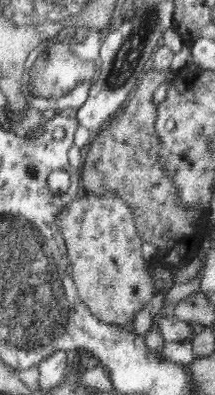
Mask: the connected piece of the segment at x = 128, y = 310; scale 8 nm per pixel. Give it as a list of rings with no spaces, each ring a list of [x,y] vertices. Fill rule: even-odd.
[[[78,188],[70,205],[58,213],[58,226],[66,242],[69,273],[80,299],[103,323],[132,327],[134,315],[154,297],[154,283],[144,259],[133,210],[117,193],[98,194]]]

